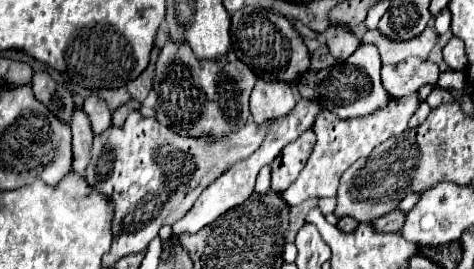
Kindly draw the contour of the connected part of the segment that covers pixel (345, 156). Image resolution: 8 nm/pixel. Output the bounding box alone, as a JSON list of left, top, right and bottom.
[280,91,422,207]

